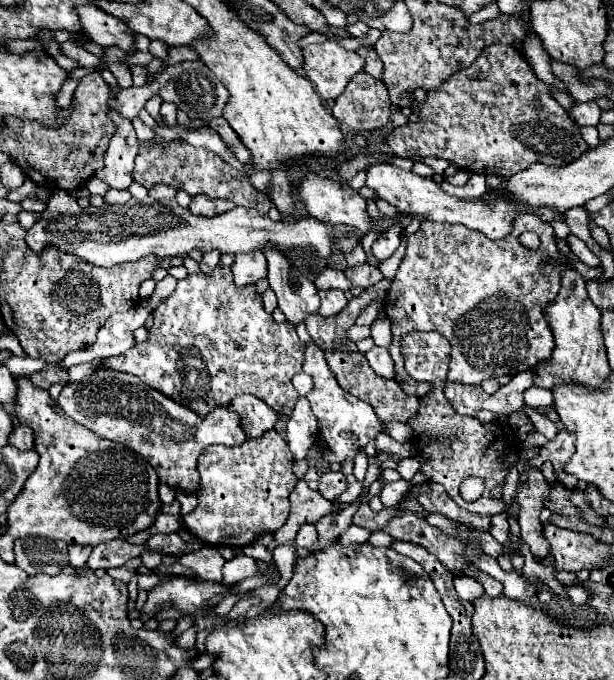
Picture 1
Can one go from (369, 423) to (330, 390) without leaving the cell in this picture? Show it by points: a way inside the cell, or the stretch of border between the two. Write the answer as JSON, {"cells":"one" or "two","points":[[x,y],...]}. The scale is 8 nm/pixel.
{"cells":"one","points":[[355,411],[336,396]]}

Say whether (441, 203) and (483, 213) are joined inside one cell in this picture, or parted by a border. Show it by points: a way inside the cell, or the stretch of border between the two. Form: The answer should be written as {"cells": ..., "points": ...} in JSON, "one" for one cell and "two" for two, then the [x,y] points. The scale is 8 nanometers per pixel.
{"cells":"one","points":[[456,206]]}

